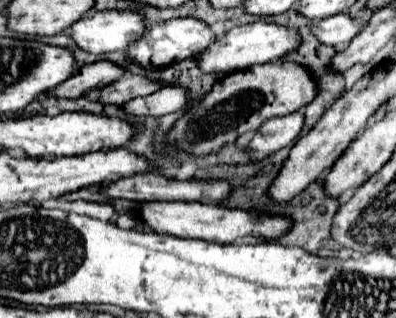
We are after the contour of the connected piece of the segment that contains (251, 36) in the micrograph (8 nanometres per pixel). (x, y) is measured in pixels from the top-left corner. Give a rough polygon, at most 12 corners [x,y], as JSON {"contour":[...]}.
{"contour":[[270,22],[226,32],[198,64],[204,72],[246,70],[282,60],[298,30]]}

